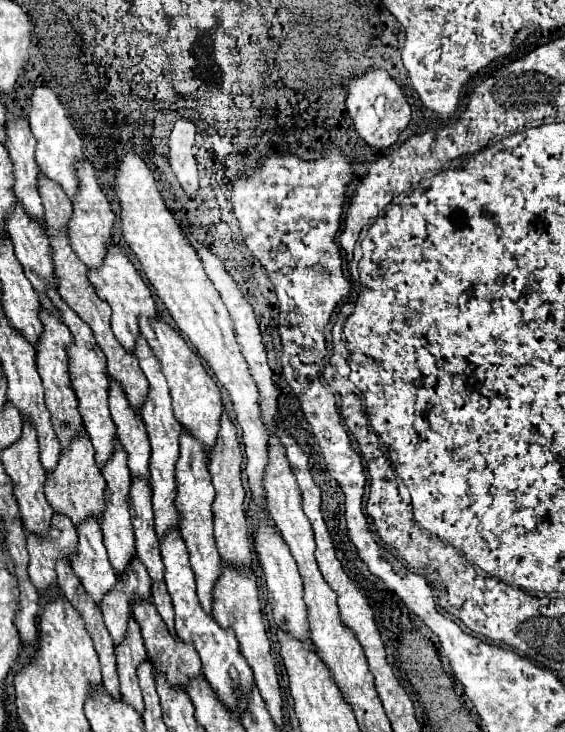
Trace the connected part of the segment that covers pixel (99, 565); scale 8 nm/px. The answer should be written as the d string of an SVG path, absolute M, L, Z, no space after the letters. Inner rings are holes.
M88 518L80 526L76 526L76 530L78 548L76 554L70 556L70 564L76 576L82 580L86 592L94 598L96 604L100 604L102 596L116 584L116 574L102 544L100 524L98 520Z

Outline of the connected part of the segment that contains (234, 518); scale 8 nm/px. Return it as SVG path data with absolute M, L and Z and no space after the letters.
M222 410L218 438L210 450L210 464L208 464L208 470L212 474L212 484L216 488L216 498L212 502L214 538L216 538L216 546L218 546L222 560L240 562L240 564L250 566L252 550L250 550L250 540L248 540L248 532L246 532L246 514L244 514L244 506L242 506L244 488L242 488L242 480L240 480L240 466L242 466L242 450L240 450L240 442L236 436L236 426L232 424L228 412Z

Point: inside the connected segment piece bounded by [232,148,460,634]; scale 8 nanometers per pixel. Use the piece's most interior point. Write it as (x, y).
(289, 210)

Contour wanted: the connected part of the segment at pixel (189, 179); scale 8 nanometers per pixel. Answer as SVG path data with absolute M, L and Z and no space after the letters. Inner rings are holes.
M176 120L170 136L170 166L182 184L184 192L192 196L200 188L200 170L196 162L196 124L192 120Z

